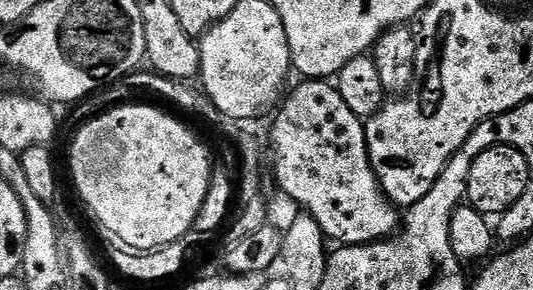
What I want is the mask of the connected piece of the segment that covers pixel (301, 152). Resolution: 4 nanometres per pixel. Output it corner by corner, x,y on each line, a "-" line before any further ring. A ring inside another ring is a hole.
305,80
287,96
273,124
273,172
278,186
301,207
298,209
313,216
320,227
325,224
322,230
326,237
330,241
338,240
338,245
374,244
377,240
389,239
398,231
399,209
385,196
377,181
362,117
356,116
351,106
343,102
340,91
332,83
323,80

